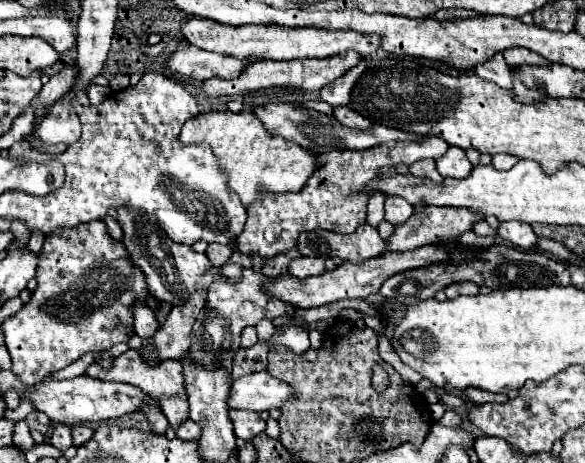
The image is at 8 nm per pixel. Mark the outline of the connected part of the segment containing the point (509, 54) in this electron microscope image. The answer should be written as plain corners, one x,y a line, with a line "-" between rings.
524,47
506,49
504,59
508,65
552,65
552,61
548,61
542,55
530,51
530,49
524,49

